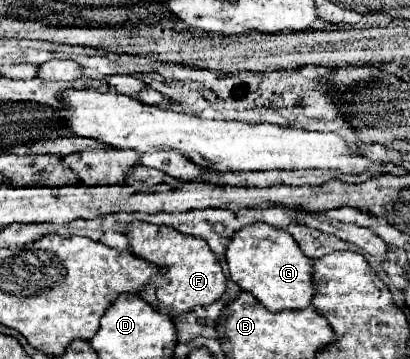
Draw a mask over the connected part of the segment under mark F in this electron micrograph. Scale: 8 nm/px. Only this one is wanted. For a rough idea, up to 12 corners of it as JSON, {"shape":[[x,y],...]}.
{"shape":[[126,225],[132,253],[158,273],[140,291],[178,317],[210,305],[226,277],[204,239]]}

